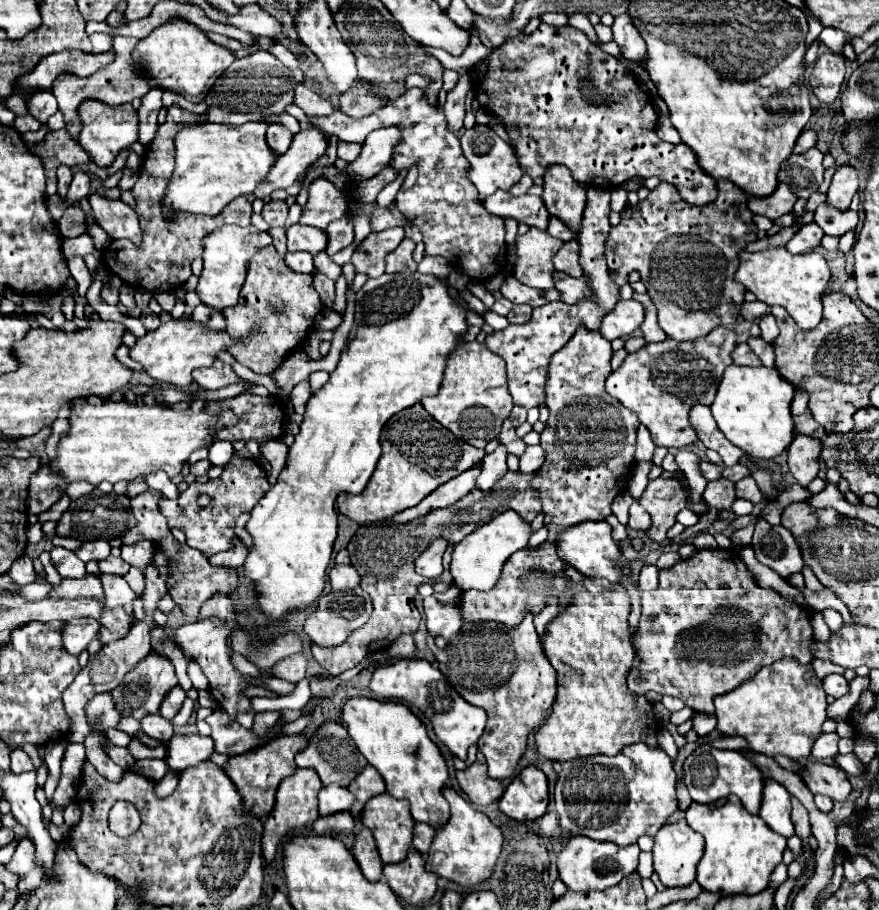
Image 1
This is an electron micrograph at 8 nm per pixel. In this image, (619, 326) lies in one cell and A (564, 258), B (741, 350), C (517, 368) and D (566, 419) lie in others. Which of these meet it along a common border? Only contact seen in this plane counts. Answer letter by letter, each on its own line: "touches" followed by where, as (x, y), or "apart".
A: apart
B: apart
C: touches (607, 313)
D: touches (603, 336)

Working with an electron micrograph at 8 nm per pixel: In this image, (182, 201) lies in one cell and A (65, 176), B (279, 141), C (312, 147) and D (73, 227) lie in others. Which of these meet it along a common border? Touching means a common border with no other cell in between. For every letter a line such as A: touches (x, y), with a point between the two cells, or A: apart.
A: apart
B: touches (267, 143)
C: touches (265, 173)
D: apart

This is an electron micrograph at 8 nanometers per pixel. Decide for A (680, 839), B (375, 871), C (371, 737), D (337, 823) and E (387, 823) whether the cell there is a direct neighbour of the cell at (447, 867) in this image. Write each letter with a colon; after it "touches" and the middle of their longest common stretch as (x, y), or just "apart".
A: apart
B: apart
C: touches (448, 806)
D: apart
E: apart

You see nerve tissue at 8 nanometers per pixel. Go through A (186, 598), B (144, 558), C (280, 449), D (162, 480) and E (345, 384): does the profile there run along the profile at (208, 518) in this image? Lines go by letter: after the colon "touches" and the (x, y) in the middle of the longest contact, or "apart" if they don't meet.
A: touches (162, 514)
B: apart
C: touches (267, 479)
D: touches (173, 499)
E: touches (260, 498)

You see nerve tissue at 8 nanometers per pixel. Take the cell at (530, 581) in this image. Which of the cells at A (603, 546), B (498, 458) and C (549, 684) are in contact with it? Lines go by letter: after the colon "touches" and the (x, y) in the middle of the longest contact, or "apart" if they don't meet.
A: touches (558, 554)
B: apart
C: touches (500, 622)

